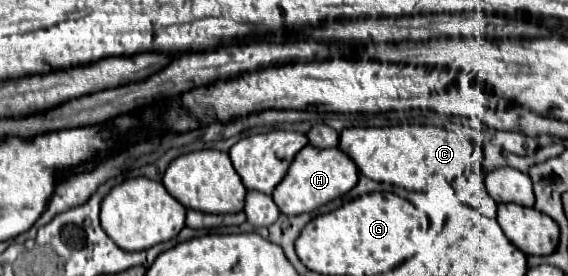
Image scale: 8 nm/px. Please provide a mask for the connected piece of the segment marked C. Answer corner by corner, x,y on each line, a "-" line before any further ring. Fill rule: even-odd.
404,124
386,128
346,128
340,134
338,148
356,162
364,176
416,192
454,182
464,174
472,158
472,146
466,138
438,126

